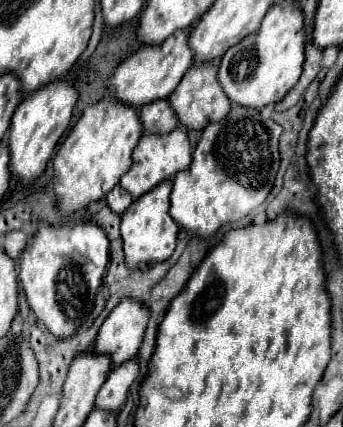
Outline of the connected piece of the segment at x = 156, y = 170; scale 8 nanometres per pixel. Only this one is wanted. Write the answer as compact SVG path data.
M176 127L174 131L170 131L166 135L142 135L132 157L134 157L134 165L130 167L130 171L126 171L122 175L120 187L124 187L134 199L138 199L148 189L156 187L158 183L162 183L166 179L174 179L176 173L186 171L192 163L190 161L192 159L192 147L190 147L190 141L188 141L184 127Z

